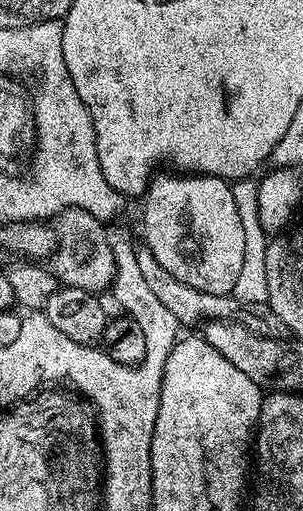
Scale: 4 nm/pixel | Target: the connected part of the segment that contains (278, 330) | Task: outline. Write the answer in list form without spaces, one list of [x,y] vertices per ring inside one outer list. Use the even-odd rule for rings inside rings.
[[[139,248],[137,254],[140,272],[144,275],[144,280],[148,283],[149,289],[156,294],[156,299],[160,299],[160,303],[164,303],[164,308],[171,315],[176,315],[179,326],[195,325],[198,327],[207,321],[233,321],[240,318],[244,327],[256,331],[261,337],[285,338],[287,336],[286,324],[279,319],[276,311],[270,309],[269,304],[264,302],[240,303],[229,293],[208,295],[208,291],[196,291],[196,287],[188,287],[188,283],[180,283],[180,279],[176,279],[176,275],[164,271],[164,267],[160,267],[160,263],[156,263],[150,249]]]

